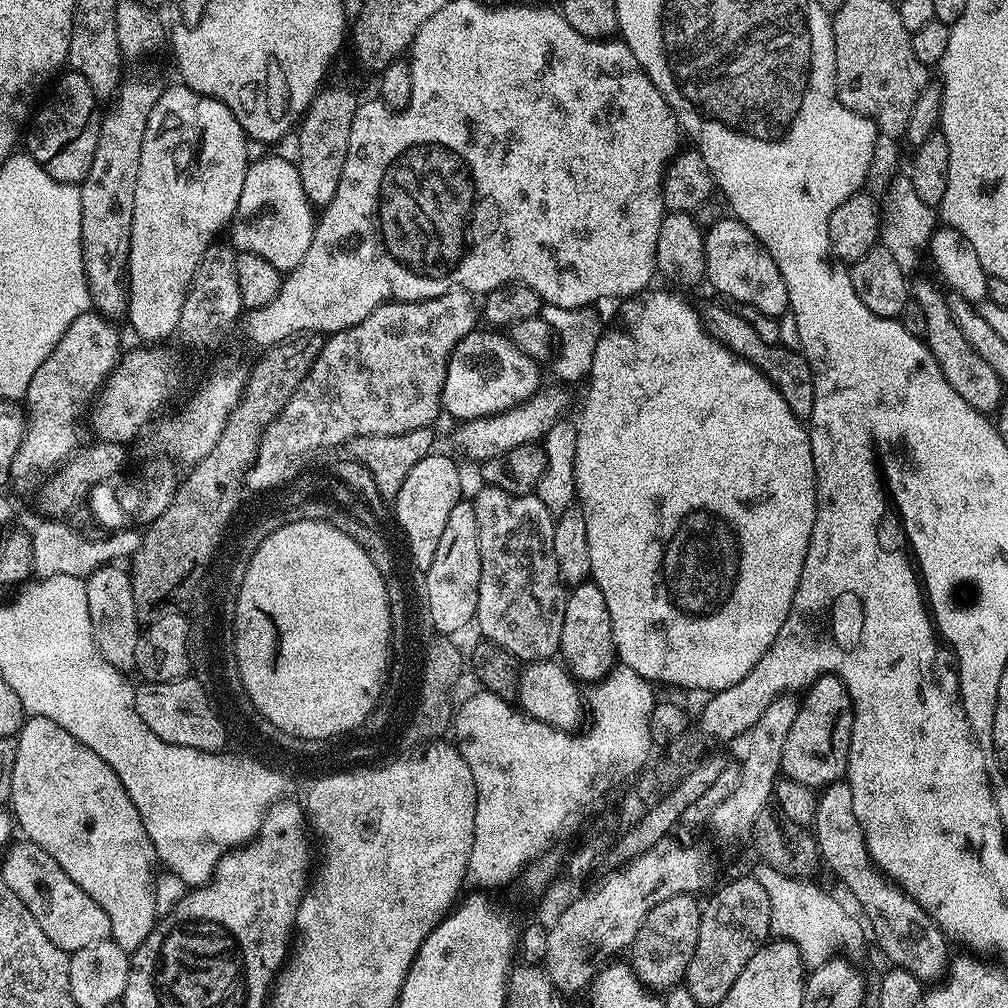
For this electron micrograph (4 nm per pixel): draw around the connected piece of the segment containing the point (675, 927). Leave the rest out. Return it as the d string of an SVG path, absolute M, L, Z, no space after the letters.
M692 894L666 898L666 902L658 902L646 918L642 918L642 926L638 926L638 934L630 949L630 967L645 989L671 990L683 981L690 958L694 958L694 946L698 946L702 908L699 903L696 905L696 899Z

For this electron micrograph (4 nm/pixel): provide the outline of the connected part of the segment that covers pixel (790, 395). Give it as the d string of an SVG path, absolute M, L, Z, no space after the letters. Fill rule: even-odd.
M704 304L699 306L698 313L700 325L706 329L709 336L747 364L760 369L760 373L780 391L782 398L786 398L786 406L790 406L790 410L800 421L807 421L811 417L814 410L814 378L812 368L799 351L783 348L780 344L762 342L754 326L750 326L750 322L746 322L746 318L739 316L731 307L723 308L720 304Z

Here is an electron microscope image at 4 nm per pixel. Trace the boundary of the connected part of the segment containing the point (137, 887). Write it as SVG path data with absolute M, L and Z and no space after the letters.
M28 716L16 736L16 745L18 746L18 758L14 758L14 786L12 787L10 812L19 831L21 828L24 831L21 833L27 839L42 846L42 850L46 850L46 854L50 854L50 858L54 858L54 862L58 862L58 866L62 866L62 870L66 870L70 882L74 882L74 886L78 886L86 894L90 894L90 898L94 898L94 902L98 902L98 906L102 906L102 910L106 910L106 918L110 918L110 930L112 931L110 939L118 946L122 946L124 952L129 954L135 952L138 946L142 946L142 942L146 940L158 919L156 885L154 871L152 872L152 867L157 867L158 861L154 846L150 842L150 834L146 834L146 826L142 826L142 814L138 814L138 806L134 806L134 802L130 802L130 794L126 790L126 786L122 786L114 769L98 754L94 754L94 750L90 750L90 746L86 746L78 738L74 738L74 734L62 730L62 726L58 726L58 722L50 722L50 718L41 716Z

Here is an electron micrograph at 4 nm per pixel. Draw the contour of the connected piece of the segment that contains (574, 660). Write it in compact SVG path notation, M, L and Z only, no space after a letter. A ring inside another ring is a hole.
M585 582L575 585L568 592L566 618L562 618L559 655L568 671L580 682L603 680L617 663L610 610L606 606L606 598L602 598L602 590L598 590L596 584Z

